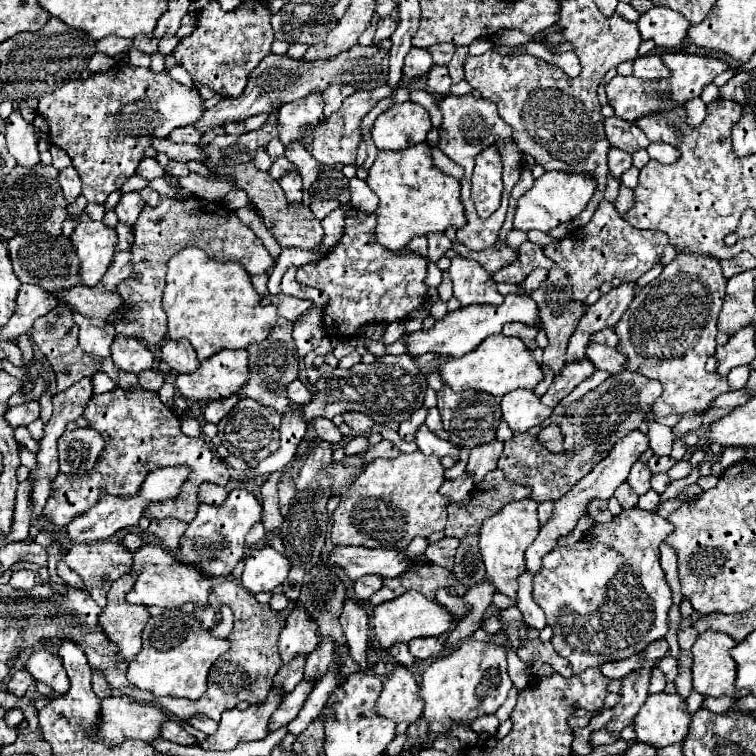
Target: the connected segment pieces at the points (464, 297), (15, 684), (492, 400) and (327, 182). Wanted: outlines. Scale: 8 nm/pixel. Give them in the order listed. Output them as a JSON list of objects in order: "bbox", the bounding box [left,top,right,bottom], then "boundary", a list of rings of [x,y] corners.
[{"bbox":[448,257,504,305],"boundary":[[[454,257],[448,273],[454,283],[454,297],[462,305],[474,305],[474,303],[498,305],[502,303],[504,297],[498,293],[490,273],[486,273],[480,263],[466,259],[466,257]]]},{"bbox":[6,671,34,697],"boundary":[[[16,671],[16,673],[12,675],[6,691],[12,693],[12,695],[20,695],[20,697],[22,697],[32,683],[34,683],[34,679],[32,679],[32,675],[30,675],[28,671]]]},{"bbox":[438,385,502,449],"boundary":[[[442,385],[438,391],[438,409],[444,421],[444,429],[450,435],[450,441],[458,447],[474,449],[478,443],[490,443],[490,439],[496,439],[496,429],[502,421],[500,403],[494,395],[484,391],[450,391],[448,385]]]},{"bbox":[310,169,350,221],"boundary":[[[326,169],[310,185],[310,209],[318,221],[322,221],[334,209],[350,201],[350,185],[342,171]]]}]

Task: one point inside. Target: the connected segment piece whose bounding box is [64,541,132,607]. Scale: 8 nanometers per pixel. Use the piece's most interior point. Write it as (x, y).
(99, 564)

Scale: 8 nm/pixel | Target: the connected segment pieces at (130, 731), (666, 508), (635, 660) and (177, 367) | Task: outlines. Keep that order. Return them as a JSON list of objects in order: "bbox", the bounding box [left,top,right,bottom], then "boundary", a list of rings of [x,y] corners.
[{"bbox":[98,697,170,745],"boundary":[[[128,697],[102,699],[102,725],[98,737],[104,745],[122,745],[128,739],[156,741],[162,723],[170,717],[156,705],[142,705]]]},{"bbox":[657,498,682,518],"boundary":[[[672,498],[665,502],[663,502],[657,511],[657,514],[659,514],[663,518],[667,518],[672,511],[676,511],[676,509],[680,509],[680,506],[682,505],[682,501],[680,499]]]},{"bbox":[600,655,642,679],"boundary":[[[634,655],[634,657],[622,659],[622,661],[606,663],[604,667],[600,667],[600,671],[602,671],[602,675],[606,675],[608,679],[622,679],[622,677],[626,677],[630,671],[638,669],[640,665],[642,665],[642,657],[640,657],[640,655]]]},{"bbox":[162,341,200,373],"boundary":[[[166,341],[162,347],[162,361],[178,373],[192,373],[200,365],[194,347],[188,341]]]}]

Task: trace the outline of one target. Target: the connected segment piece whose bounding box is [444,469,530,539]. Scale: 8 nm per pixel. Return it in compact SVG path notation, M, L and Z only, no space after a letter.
M500 469L492 471L486 475L486 479L482 483L478 483L474 487L474 491L470 491L470 495L464 499L464 503L452 503L448 507L448 523L444 533L448 537L456 537L462 539L466 535L476 535L482 527L482 521L494 513L500 511L500 507L504 507L508 501L518 501L522 497L530 495L530 487L522 487L522 485L512 485L504 479L504 473Z

